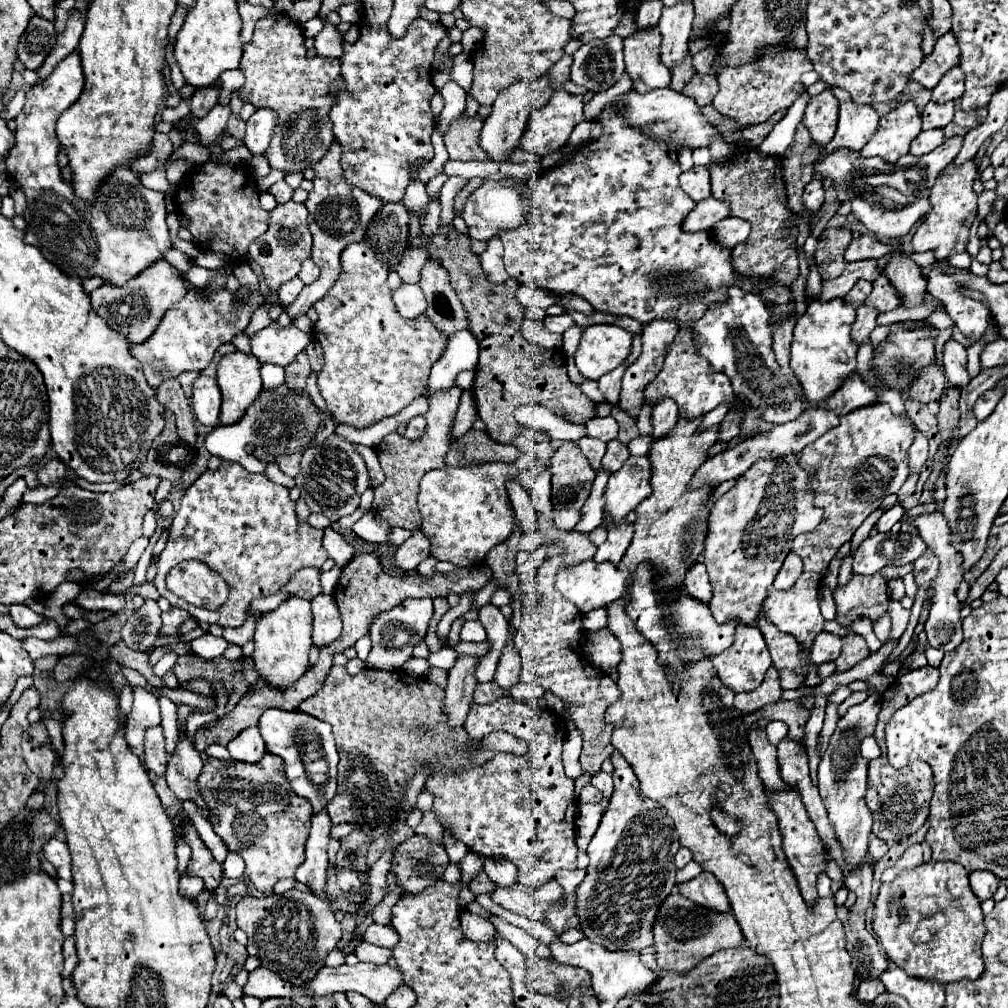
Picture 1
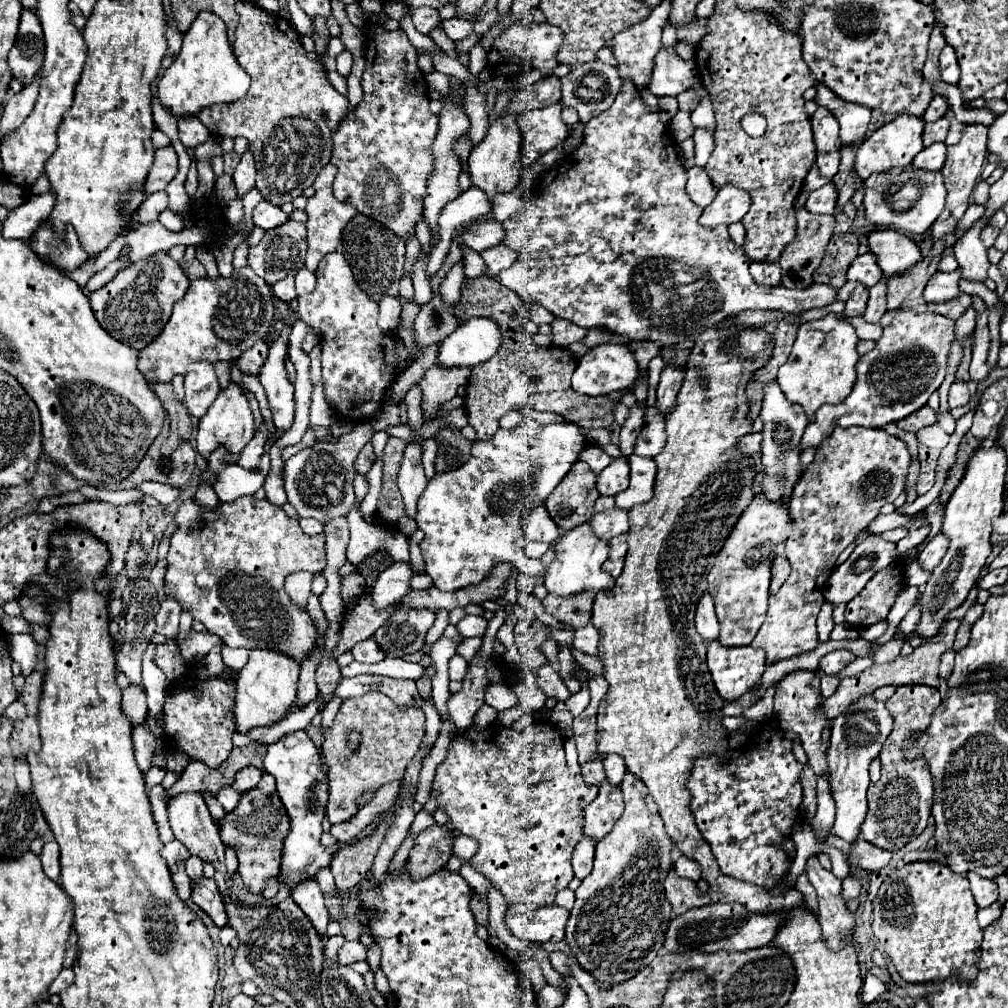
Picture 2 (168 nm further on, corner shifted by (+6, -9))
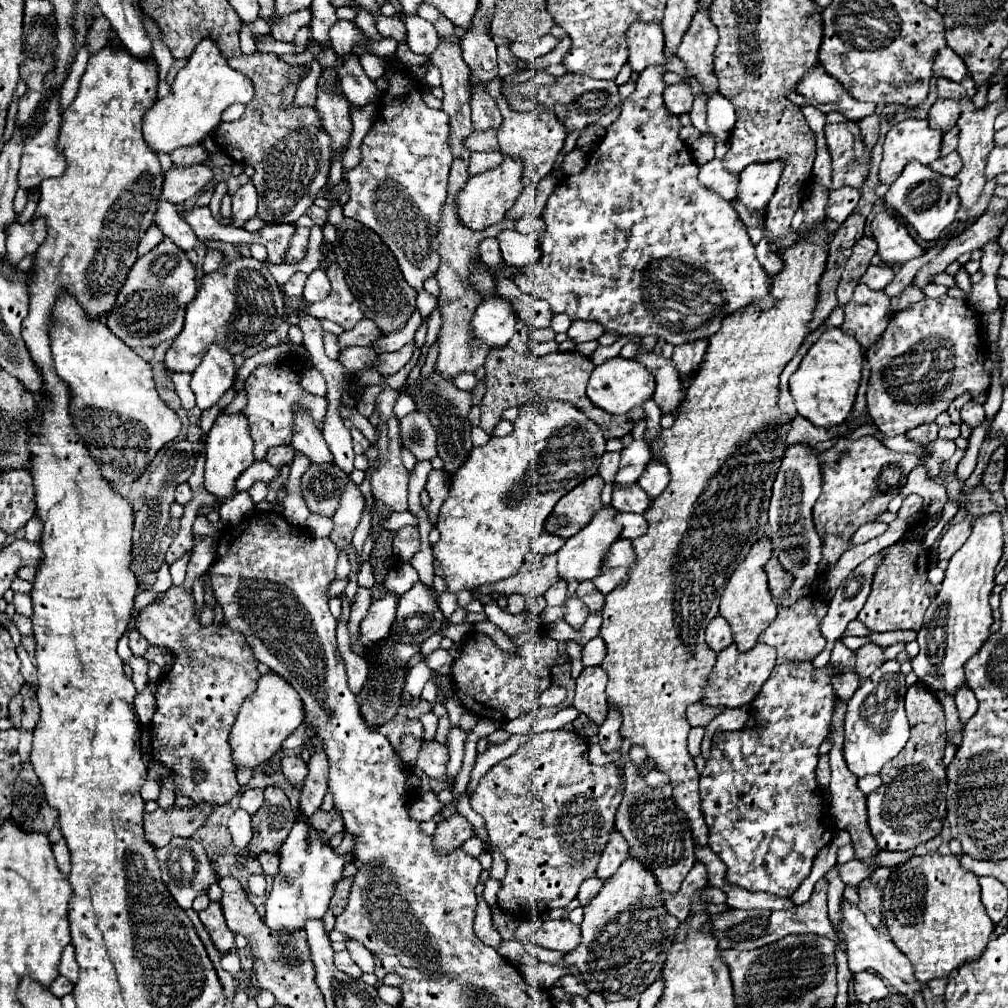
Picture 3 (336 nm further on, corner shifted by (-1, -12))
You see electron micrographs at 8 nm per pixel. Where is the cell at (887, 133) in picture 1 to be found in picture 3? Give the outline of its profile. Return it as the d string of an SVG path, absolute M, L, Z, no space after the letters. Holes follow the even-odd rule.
M903 120L895 124L883 144L883 160L879 168L881 184L893 184L907 162L917 160L921 164L931 164L939 158L943 132L933 130L927 120Z

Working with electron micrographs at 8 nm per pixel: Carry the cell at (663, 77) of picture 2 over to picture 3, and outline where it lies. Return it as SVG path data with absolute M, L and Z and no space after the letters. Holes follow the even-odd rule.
M681 80L679 84L673 84L665 90L663 94L665 98L665 108L669 114L673 116L681 116L681 114L689 114L691 112L691 106L693 106L693 92L691 92L691 86Z

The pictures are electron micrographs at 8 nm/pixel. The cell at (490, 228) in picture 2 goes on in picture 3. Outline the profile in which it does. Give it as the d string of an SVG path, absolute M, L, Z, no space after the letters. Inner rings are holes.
M485 238L481 244L479 244L479 252L481 252L481 260L489 266L489 268L495 268L503 262L503 256L499 252L499 244L495 238Z

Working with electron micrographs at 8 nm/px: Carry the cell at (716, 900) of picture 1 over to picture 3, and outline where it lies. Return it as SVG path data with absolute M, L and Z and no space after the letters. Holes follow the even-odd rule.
M627 758L625 764L625 792L617 808L617 830L623 834L631 848L631 856L637 858L647 870L653 872L657 884L665 892L677 892L683 878L695 864L695 842L689 828L689 818L677 808L673 798L663 798L659 788L645 784L639 768Z

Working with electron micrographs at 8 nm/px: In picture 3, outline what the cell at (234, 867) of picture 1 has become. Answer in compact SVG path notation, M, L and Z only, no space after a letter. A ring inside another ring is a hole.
M235 810L235 814L229 818L229 832L233 836L233 844L237 850L245 850L251 836L253 836L253 830L251 830L251 816L247 812L241 812Z

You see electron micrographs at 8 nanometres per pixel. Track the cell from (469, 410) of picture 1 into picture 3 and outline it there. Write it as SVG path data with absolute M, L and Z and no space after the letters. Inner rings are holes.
M431 470L425 490L427 490L429 496L431 496L431 504L425 508L425 512L427 512L429 522L435 526L435 524L437 524L439 508L441 508L441 504L445 502L445 496L447 496L447 492L449 492L449 474L447 474L447 472L439 472L439 470Z

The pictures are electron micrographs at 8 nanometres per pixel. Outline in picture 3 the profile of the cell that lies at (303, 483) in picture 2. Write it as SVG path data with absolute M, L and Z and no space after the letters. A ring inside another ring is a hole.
M311 464L301 482L307 508L313 514L333 516L339 504L341 488L345 486L343 470L337 464L323 464L321 468L317 468L317 464Z

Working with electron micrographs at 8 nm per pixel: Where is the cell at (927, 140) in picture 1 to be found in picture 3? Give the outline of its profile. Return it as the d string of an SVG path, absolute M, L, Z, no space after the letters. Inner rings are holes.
M951 152L949 156L941 156L935 162L931 162L929 168L933 168L939 174L945 174L945 176L953 178L963 168L963 162L961 162L961 156L957 152Z

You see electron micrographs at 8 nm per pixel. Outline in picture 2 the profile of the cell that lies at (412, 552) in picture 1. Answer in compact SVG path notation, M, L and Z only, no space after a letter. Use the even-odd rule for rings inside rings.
M396 561L388 569L384 569L378 575L376 585L372 587L372 597L374 597L376 607L378 605L392 605L392 603L400 601L402 595L406 595L410 591L412 575L414 575L412 567L402 561Z

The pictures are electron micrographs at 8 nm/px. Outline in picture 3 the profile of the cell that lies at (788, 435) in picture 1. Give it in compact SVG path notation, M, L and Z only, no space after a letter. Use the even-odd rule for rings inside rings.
M941 296L923 298L891 316L887 330L867 352L871 384L867 390L869 412L885 436L905 434L935 418L949 404L969 392L977 404L987 402L991 374L985 372L987 344L981 334L981 314L967 300Z

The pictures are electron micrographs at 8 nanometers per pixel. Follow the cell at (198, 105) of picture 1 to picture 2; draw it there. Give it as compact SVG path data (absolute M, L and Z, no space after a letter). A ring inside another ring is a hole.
M178 117L178 133L184 147L196 147L210 135L198 117Z

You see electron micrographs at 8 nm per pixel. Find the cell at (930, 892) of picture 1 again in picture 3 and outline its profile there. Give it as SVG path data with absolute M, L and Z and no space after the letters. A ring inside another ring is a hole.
M939 852L911 856L907 862L899 864L893 874L895 876L887 878L887 886L883 890L883 916L893 944L911 960L919 982L947 978L951 970L959 968L963 962L973 962L977 956L983 954L987 942L993 936L995 924L981 904L979 878L973 872L965 870L957 856L941 856Z

